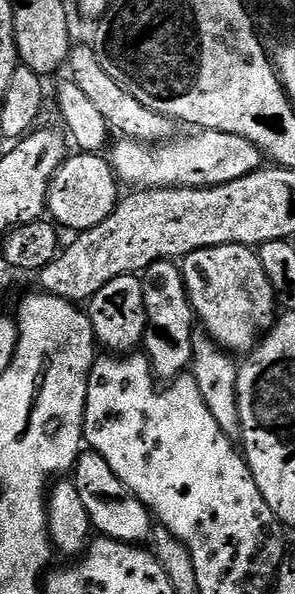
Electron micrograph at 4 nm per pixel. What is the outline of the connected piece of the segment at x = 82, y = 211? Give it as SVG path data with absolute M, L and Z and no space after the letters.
M71 154L51 179L51 188L47 192L46 211L51 212L50 219L60 229L72 228L72 233L87 232L93 226L105 222L109 214L121 199L120 181L115 169L107 164L99 154Z

